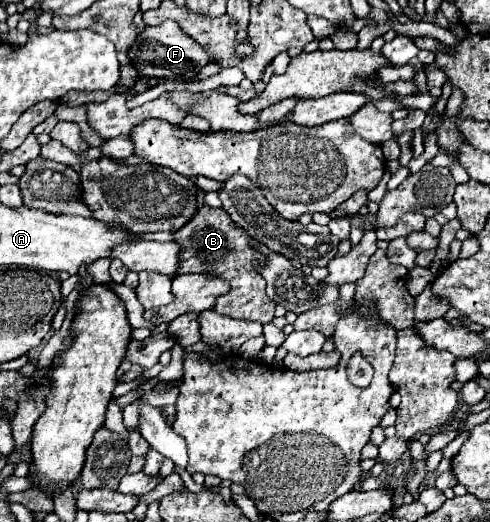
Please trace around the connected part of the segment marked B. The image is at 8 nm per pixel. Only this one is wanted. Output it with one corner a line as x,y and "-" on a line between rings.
203,206
199,214
187,222
181,230
175,232
175,242
183,246
181,254
181,266
177,274
187,272
207,272
213,276
221,276
231,284
229,294
217,298
215,312
235,318
235,320
255,320
261,324
267,324
273,320
275,302
265,294
265,280
259,272
253,268
253,258
263,260
265,256
249,248
249,234
231,222
225,210
213,210
209,206

